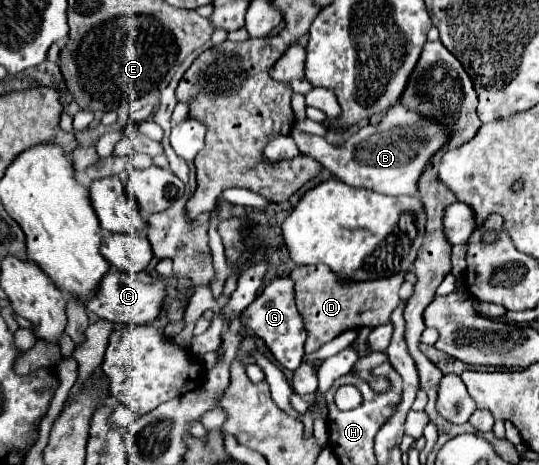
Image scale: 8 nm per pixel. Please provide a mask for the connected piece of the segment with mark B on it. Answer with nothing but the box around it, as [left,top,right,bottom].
[294,106,452,194]

